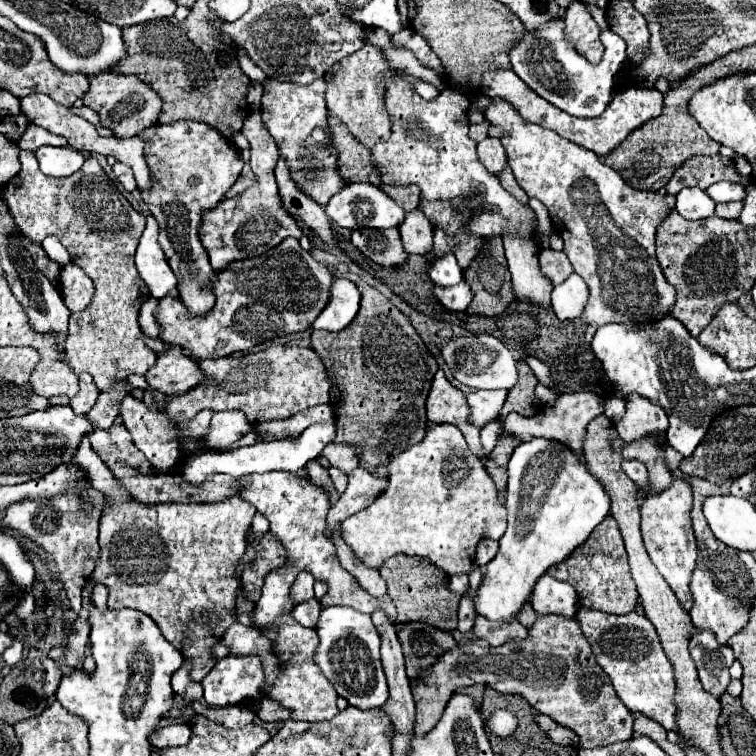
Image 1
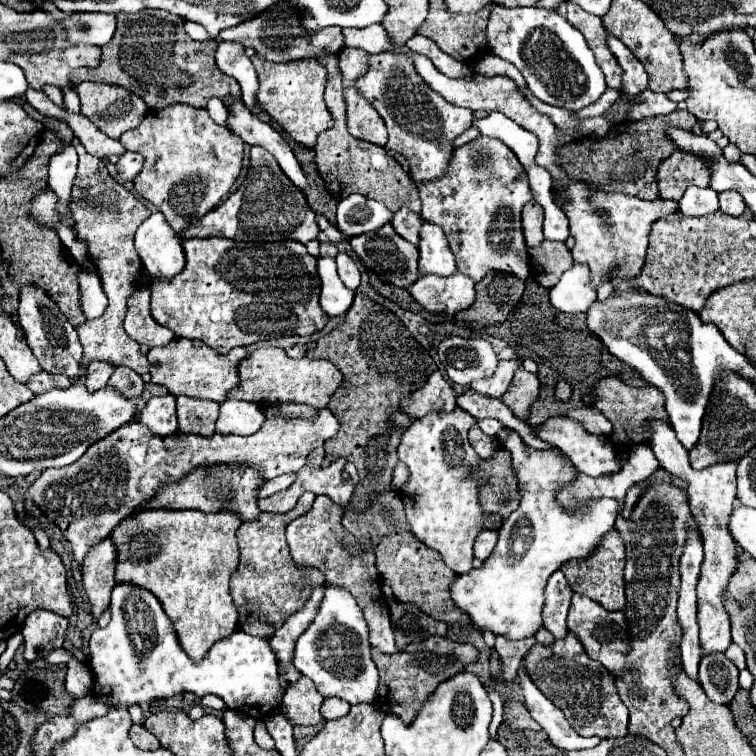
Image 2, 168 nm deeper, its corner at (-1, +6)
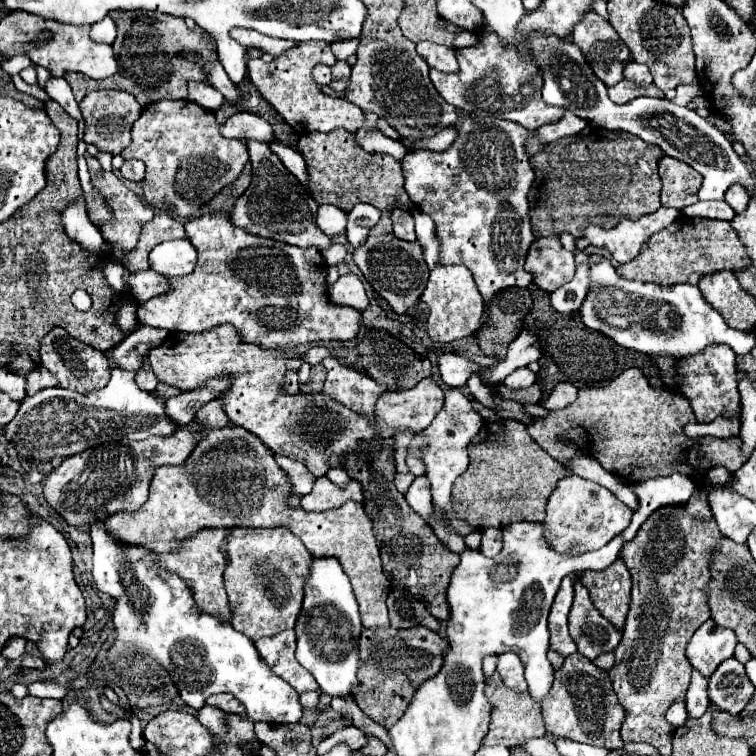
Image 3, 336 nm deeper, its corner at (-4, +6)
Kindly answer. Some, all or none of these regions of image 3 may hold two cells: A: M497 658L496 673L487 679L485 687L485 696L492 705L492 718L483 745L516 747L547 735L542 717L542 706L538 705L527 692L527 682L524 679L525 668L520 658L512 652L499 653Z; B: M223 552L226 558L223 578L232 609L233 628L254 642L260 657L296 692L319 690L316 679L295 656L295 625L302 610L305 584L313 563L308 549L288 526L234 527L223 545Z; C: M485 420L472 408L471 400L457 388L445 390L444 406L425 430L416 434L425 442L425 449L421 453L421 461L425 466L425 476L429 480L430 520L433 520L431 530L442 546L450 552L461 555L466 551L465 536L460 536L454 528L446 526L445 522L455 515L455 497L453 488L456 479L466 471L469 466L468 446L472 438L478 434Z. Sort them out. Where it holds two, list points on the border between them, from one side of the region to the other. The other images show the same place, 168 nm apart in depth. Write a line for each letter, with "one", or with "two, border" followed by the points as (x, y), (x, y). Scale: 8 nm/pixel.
A: two, border (496, 672), (509, 688), (518, 692), (526, 691)
B: two, border (294, 629), (284, 629), (274, 635), (261, 637), (254, 642)
C: one

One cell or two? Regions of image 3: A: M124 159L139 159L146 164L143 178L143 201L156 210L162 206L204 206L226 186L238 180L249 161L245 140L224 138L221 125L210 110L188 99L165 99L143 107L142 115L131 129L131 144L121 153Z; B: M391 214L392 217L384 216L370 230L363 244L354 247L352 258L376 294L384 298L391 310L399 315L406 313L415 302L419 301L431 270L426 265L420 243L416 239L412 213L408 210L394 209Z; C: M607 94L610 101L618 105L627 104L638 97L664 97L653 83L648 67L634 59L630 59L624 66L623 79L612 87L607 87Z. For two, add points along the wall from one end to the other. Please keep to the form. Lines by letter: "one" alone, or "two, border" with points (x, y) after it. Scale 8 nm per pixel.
A: one
B: two, border (391, 217), (392, 232), (397, 237), (408, 241), (416, 241)
C: two, border (623, 79), (628, 79), (636, 85), (653, 83)

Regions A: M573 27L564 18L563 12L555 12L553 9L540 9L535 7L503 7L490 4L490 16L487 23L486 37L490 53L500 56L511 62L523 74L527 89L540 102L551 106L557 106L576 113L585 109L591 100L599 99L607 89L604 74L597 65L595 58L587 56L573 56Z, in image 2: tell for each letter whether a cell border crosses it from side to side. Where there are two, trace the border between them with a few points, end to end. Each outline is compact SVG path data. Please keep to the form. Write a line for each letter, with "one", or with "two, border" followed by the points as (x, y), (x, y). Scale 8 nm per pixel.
A: one

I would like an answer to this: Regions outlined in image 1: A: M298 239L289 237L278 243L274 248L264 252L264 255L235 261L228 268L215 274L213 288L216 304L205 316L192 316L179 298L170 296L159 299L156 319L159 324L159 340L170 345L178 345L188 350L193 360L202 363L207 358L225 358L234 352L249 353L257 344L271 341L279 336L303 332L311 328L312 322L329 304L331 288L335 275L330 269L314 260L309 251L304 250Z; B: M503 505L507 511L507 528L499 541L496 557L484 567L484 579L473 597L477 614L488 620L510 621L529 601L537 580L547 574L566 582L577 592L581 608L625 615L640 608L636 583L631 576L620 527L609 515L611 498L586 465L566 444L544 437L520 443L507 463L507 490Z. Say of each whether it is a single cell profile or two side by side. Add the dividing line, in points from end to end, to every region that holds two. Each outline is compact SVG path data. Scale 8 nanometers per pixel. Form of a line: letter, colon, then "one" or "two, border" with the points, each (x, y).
A: one
B: two, border (609, 515), (569, 555), (562, 561), (554, 563), (546, 572)

